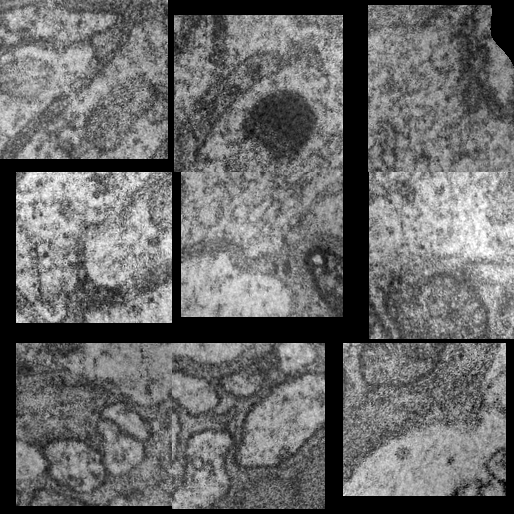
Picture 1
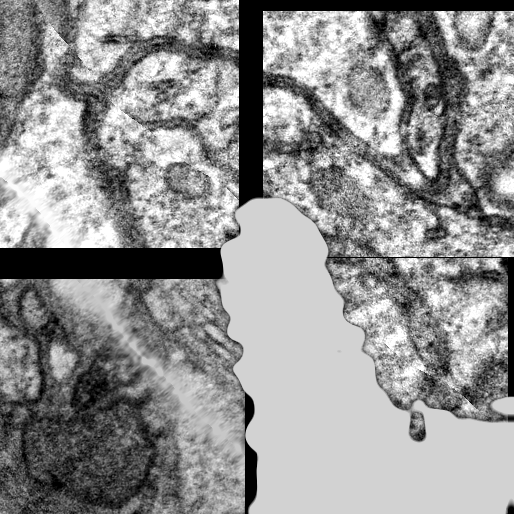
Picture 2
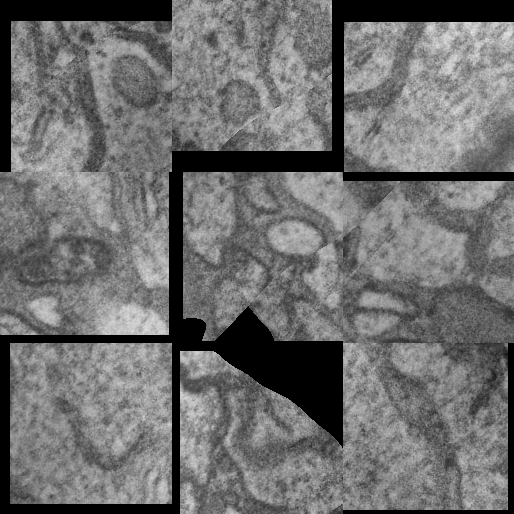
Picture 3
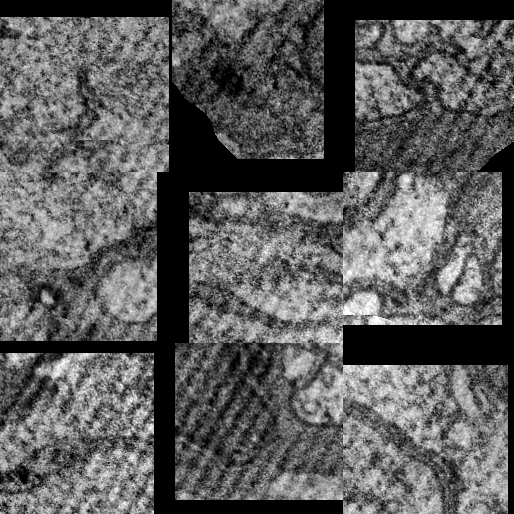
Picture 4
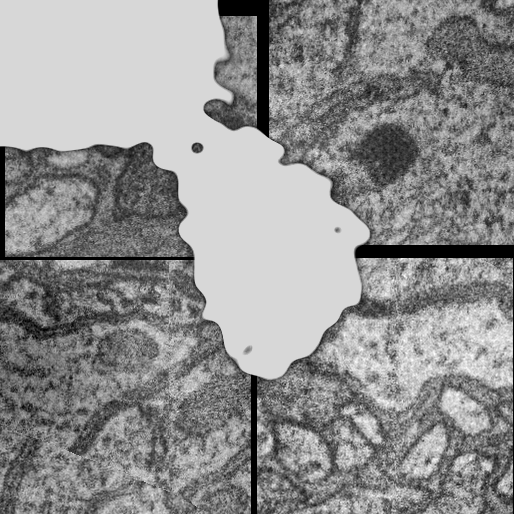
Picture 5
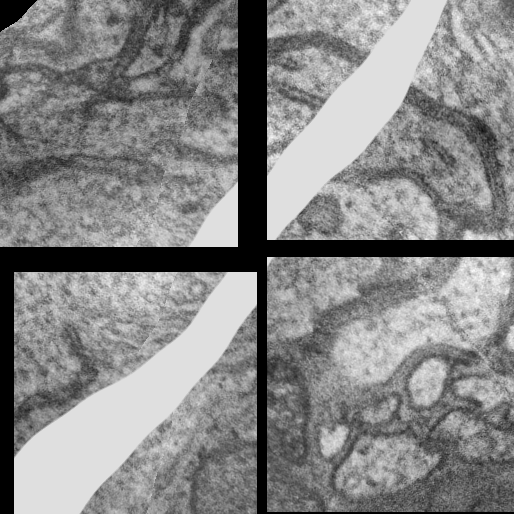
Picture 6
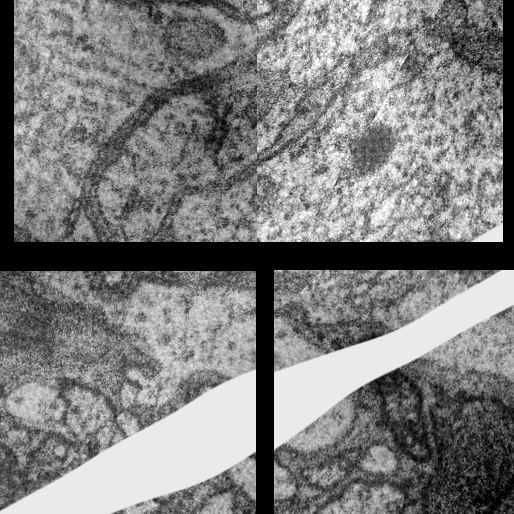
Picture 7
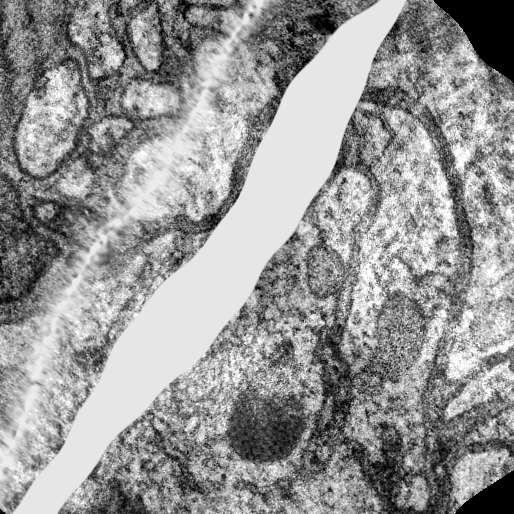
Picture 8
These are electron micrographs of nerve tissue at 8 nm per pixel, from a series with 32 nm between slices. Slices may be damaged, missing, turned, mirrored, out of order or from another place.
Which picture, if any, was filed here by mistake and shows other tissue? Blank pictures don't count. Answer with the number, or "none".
none

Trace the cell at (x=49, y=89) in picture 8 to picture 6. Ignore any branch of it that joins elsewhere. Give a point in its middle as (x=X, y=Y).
(x=374, y=464)

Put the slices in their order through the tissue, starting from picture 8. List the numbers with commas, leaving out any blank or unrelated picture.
8, 1, 5, 7, 2, 3, 6, 4

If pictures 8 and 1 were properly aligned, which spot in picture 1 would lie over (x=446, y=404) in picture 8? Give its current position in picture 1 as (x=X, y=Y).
(x=108, y=28)

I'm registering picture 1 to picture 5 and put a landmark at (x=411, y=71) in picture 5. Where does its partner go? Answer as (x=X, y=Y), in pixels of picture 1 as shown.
(x=287, y=41)

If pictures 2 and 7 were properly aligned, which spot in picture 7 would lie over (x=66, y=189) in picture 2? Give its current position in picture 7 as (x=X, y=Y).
(x=214, y=318)

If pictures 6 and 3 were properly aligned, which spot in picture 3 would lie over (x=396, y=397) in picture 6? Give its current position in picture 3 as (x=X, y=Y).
(x=278, y=209)

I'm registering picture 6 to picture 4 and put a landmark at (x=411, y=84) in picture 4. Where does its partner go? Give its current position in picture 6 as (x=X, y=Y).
(x=432, y=444)

